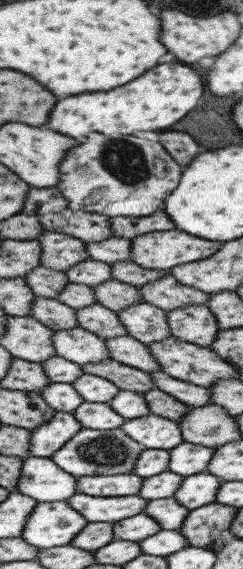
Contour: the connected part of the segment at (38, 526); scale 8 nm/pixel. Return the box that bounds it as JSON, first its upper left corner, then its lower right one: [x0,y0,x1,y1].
[19,502,87,549]

